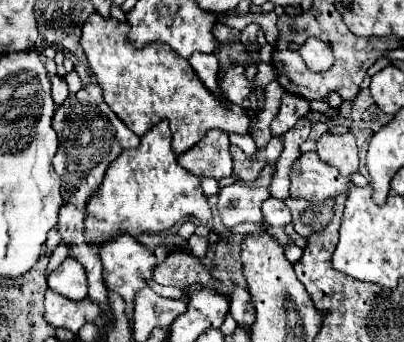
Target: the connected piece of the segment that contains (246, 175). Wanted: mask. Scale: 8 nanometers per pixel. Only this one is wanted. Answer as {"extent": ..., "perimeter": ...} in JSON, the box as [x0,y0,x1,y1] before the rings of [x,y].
{"extent":[230,146,265,181],"perimeter":[[[230,146],[230,153],[233,155],[233,173],[241,181],[255,181],[265,167],[265,163],[255,161],[243,153],[239,147]]]}

